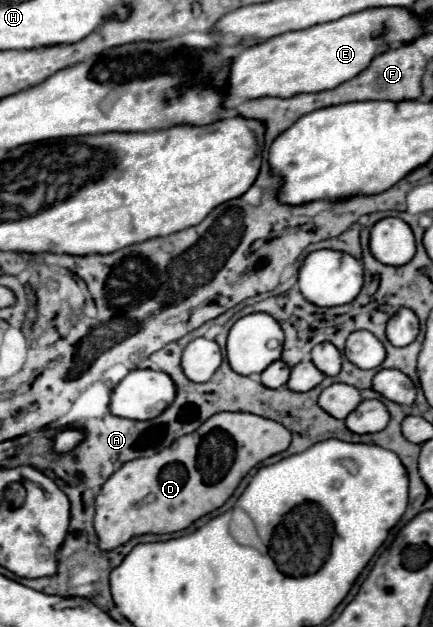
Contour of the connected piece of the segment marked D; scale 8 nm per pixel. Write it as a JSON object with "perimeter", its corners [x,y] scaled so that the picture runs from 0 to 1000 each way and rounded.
{"perimeter":[[[503,657],[499,663],[480,667],[453,689],[420,695],[416,702],[402,702],[402,708],[379,715],[374,721],[342,730],[314,730],[291,737],[240,769],[231,788],[222,791],[217,842],[231,861],[231,874],[259,877],[319,852],[393,852],[434,842],[467,823],[508,810],[540,788],[554,766],[591,740],[600,740],[605,734],[633,724],[656,721],[670,711],[670,699],[674,692],[651,676],[637,676],[633,670],[591,660],[568,660],[568,657],[554,660]]]}

